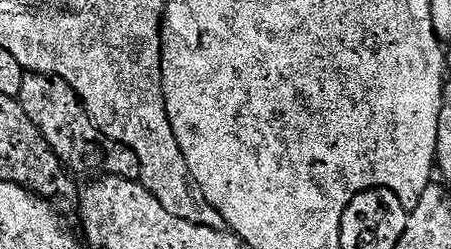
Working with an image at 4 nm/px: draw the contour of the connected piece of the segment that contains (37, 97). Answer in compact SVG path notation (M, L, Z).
M23 72L17 99L24 107L24 115L28 115L32 123L36 123L48 147L52 147L52 151L71 174L94 173L90 175L139 180L140 159L136 159L136 151L105 137L86 114L86 108L82 106L82 100L78 98L76 91L72 91L72 87L64 83L64 79L43 73Z

